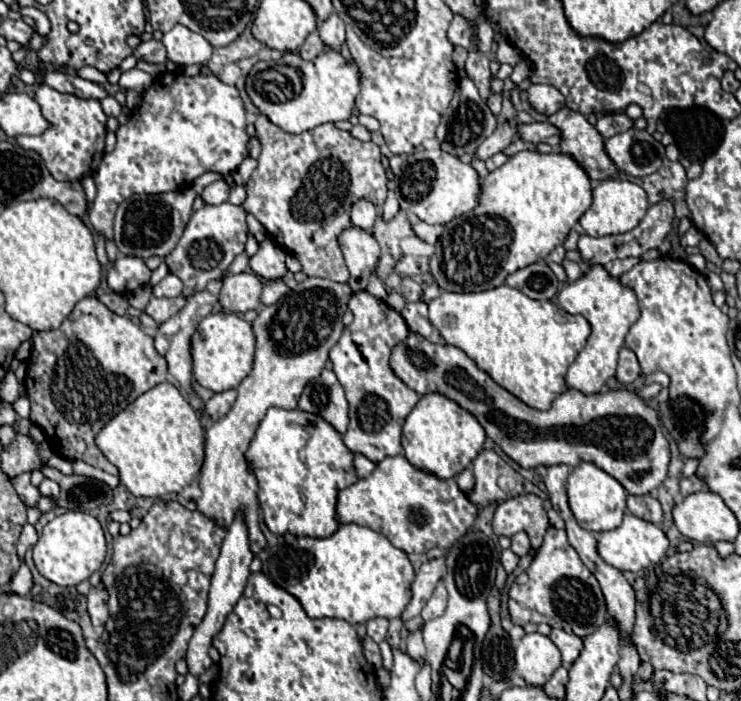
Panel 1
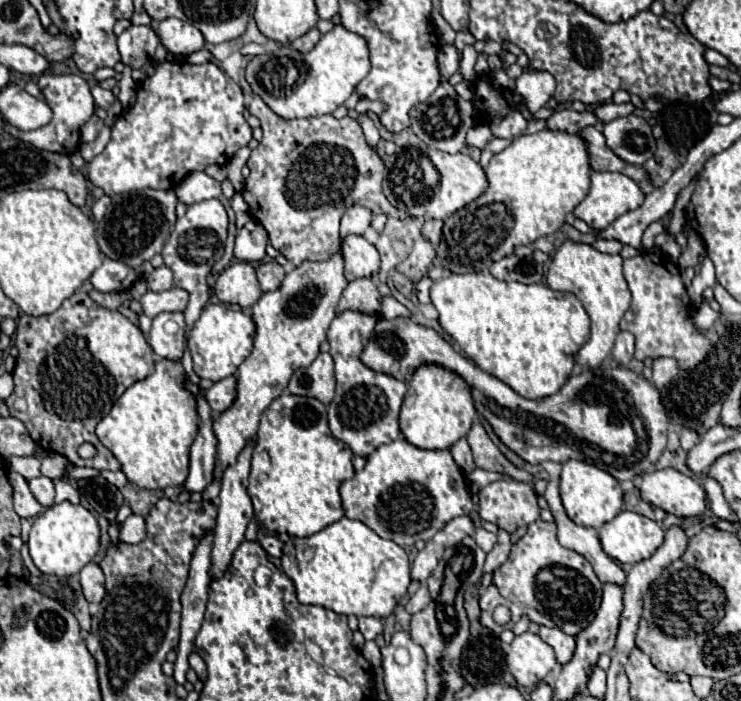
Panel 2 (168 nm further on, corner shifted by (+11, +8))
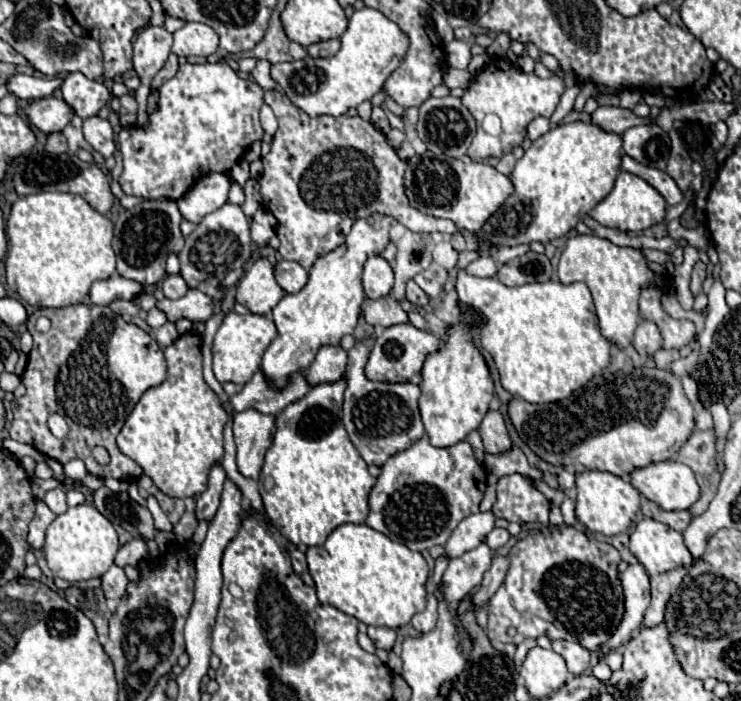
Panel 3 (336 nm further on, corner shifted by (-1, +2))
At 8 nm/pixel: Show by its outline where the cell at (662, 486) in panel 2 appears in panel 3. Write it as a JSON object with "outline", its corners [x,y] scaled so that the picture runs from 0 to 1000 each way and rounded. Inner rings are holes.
{"outline":[[[912,656],[883,659],[850,673],[853,693],[896,728],[928,728],[945,708],[937,673]]]}

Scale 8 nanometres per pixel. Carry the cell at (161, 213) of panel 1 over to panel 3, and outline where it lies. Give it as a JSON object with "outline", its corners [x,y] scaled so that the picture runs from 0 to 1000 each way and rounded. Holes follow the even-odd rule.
{"outline":[[[202,285],[175,300],[162,302],[154,320],[154,359],[159,368],[157,385],[162,394],[181,399],[192,408],[211,408],[224,394],[224,365],[248,351],[243,334],[246,308],[235,285]]]}

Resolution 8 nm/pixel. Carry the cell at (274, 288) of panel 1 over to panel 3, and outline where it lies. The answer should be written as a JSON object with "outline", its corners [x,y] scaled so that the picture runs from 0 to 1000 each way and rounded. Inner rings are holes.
{"outline":[[[381,371],[370,379],[370,391],[372,391],[372,402],[389,417],[405,417],[413,402],[416,402],[416,388],[397,371]]]}

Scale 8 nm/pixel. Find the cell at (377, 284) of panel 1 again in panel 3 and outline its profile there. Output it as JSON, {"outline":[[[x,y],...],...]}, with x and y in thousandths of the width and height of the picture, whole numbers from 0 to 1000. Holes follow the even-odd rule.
{"outline":[[[518,422],[513,428],[494,428],[489,445],[494,459],[507,468],[524,468],[532,462],[551,459],[551,448],[529,422]]]}

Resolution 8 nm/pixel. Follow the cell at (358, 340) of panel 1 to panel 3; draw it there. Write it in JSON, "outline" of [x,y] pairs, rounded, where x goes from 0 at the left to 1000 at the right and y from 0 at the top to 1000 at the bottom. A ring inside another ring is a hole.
{"outline":[[[489,488],[470,502],[470,553],[464,559],[464,591],[462,602],[478,636],[494,662],[516,665],[526,650],[548,642],[561,628],[572,622],[572,605],[564,585],[567,553],[561,548],[526,548],[502,545],[491,536],[491,522],[497,514],[497,496]]]}

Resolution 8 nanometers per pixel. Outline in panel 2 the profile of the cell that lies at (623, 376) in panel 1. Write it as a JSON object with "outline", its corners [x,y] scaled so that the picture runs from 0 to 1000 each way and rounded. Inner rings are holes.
{"outline":[[[834,474],[831,491],[826,499],[829,516],[837,522],[845,522],[853,514],[853,505],[856,505],[856,479],[850,474]]]}

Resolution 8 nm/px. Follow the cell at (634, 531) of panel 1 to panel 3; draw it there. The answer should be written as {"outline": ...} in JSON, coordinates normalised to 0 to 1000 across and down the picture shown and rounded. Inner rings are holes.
{"outline":[[[869,739],[850,762],[850,785],[874,819],[896,819],[934,805],[934,790],[926,782],[920,762],[910,753]]]}

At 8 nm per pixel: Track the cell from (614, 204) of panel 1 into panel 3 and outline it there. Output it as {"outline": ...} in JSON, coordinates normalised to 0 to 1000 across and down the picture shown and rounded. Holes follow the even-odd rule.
{"outline":[[[837,245],[826,274],[796,302],[796,308],[812,322],[839,328],[839,331],[866,331],[883,320],[896,317],[899,308],[899,285],[888,271],[883,271],[872,257],[856,251],[850,245]]]}

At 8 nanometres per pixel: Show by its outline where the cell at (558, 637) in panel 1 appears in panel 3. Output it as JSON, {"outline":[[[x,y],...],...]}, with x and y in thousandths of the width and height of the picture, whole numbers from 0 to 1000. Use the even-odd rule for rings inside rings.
{"outline":[[[748,913],[745,922],[764,942],[767,956],[772,961],[785,961],[796,950],[796,930],[788,927],[783,919],[764,916],[764,913]]]}

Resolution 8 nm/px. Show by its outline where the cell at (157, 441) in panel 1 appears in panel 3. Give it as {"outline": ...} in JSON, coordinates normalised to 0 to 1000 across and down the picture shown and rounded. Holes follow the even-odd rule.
{"outline":[[[256,471],[254,476],[246,476],[229,494],[221,496],[221,508],[227,516],[224,542],[216,551],[202,553],[192,562],[189,573],[181,579],[178,591],[170,596],[167,611],[159,619],[159,639],[192,665],[194,676],[200,676],[208,685],[213,699],[219,699],[232,710],[254,710],[254,708],[273,705],[281,696],[281,676],[286,665],[297,662],[302,653],[300,613],[308,602],[308,591],[294,562],[273,539],[270,496],[273,496],[273,479],[265,476],[262,471]]]}

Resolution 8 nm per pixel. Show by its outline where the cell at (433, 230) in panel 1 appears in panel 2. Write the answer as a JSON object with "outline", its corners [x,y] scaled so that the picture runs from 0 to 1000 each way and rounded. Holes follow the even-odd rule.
{"outline":[[[575,314],[572,322],[570,322],[570,334],[572,334],[583,348],[591,348],[594,331],[596,331],[596,317],[594,317],[594,314]]]}

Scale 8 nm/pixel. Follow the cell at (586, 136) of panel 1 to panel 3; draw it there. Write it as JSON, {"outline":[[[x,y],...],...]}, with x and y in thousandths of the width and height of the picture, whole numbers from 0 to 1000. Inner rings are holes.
{"outline":[[[842,223],[842,225],[839,225],[839,243],[853,245],[853,248],[869,254],[874,262],[880,262],[880,265],[899,282],[899,288],[901,288],[904,294],[915,291],[915,280],[923,280],[923,277],[918,274],[918,268],[912,265],[912,260],[910,260],[899,245],[893,245],[893,243],[888,243],[888,240],[880,240],[880,237],[869,237],[869,234],[858,231],[858,228],[850,225],[850,223]]]}

